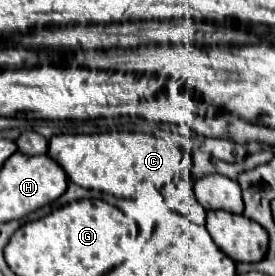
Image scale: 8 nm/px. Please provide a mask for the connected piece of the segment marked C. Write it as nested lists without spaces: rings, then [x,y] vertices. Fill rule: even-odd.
[[[113,131],[95,135],[55,135],[49,141],[47,155],[65,169],[73,183],[125,199],[163,189],[173,181],[181,165],[181,153],[175,145],[147,133]]]

